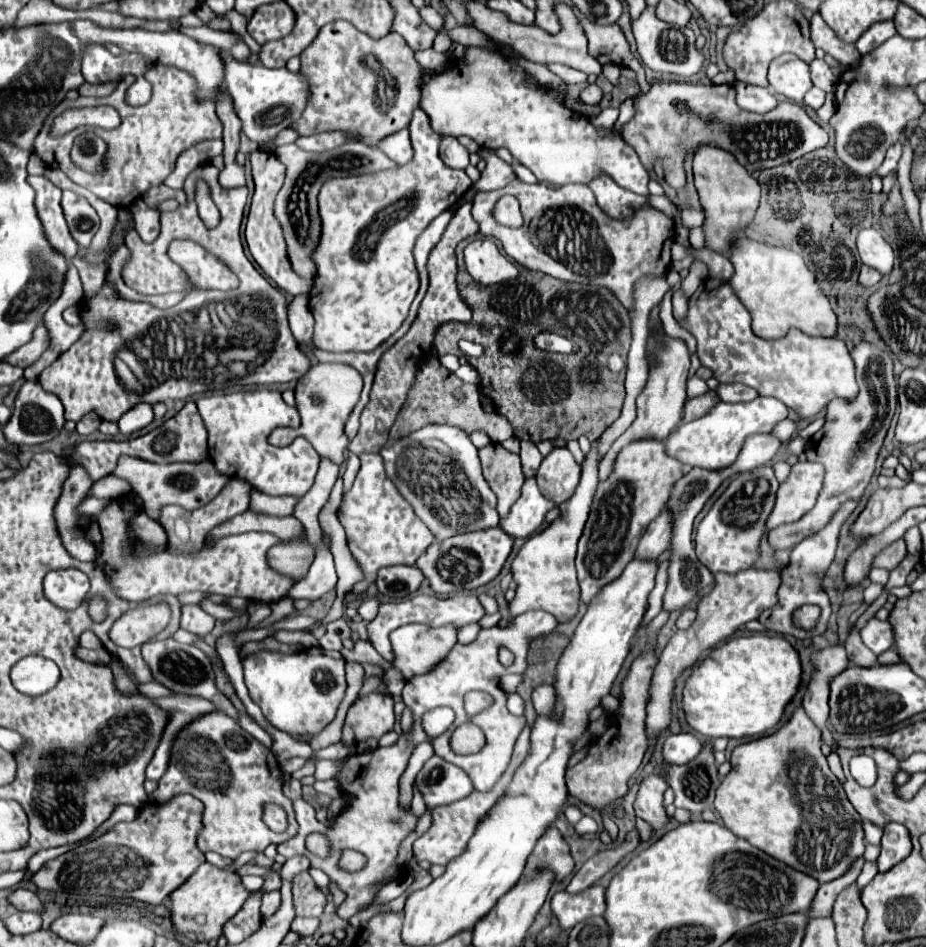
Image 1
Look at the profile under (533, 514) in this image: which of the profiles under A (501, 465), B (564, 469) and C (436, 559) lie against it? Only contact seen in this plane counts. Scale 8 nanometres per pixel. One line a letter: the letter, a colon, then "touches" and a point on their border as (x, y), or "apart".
A: touches (516, 501)
B: touches (543, 494)
C: touches (506, 532)

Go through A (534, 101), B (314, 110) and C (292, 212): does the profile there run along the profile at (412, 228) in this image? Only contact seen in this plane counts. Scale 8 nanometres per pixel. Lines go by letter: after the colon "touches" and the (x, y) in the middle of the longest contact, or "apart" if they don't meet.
A: touches (429, 121)
B: touches (411, 116)
C: touches (320, 219)

